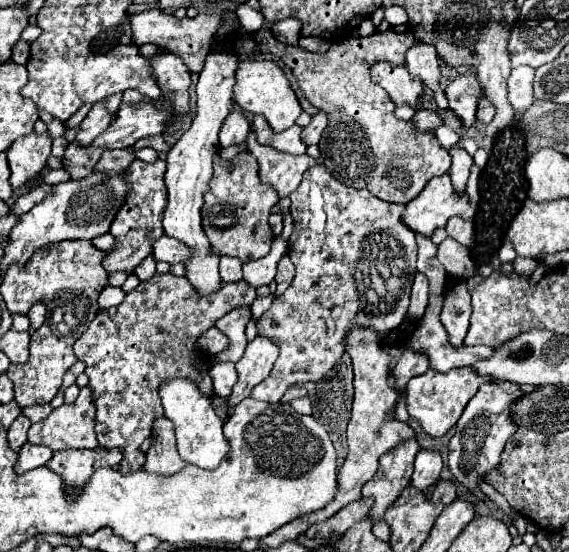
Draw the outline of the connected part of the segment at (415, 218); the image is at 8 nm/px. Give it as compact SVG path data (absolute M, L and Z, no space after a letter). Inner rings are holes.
M447 174L433 178L419 198L413 198L403 212L403 224L415 234L431 238L437 228L445 228L451 216L473 218L475 210L467 200L467 194L457 196L451 188L451 178Z

